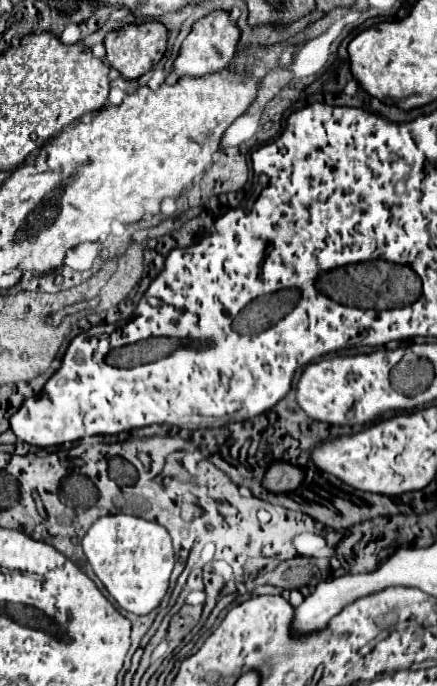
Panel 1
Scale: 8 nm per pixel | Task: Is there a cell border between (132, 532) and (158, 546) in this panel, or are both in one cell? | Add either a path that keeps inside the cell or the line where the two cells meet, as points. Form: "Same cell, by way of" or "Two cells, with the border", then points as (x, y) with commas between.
Same cell, by way of (144, 540)

